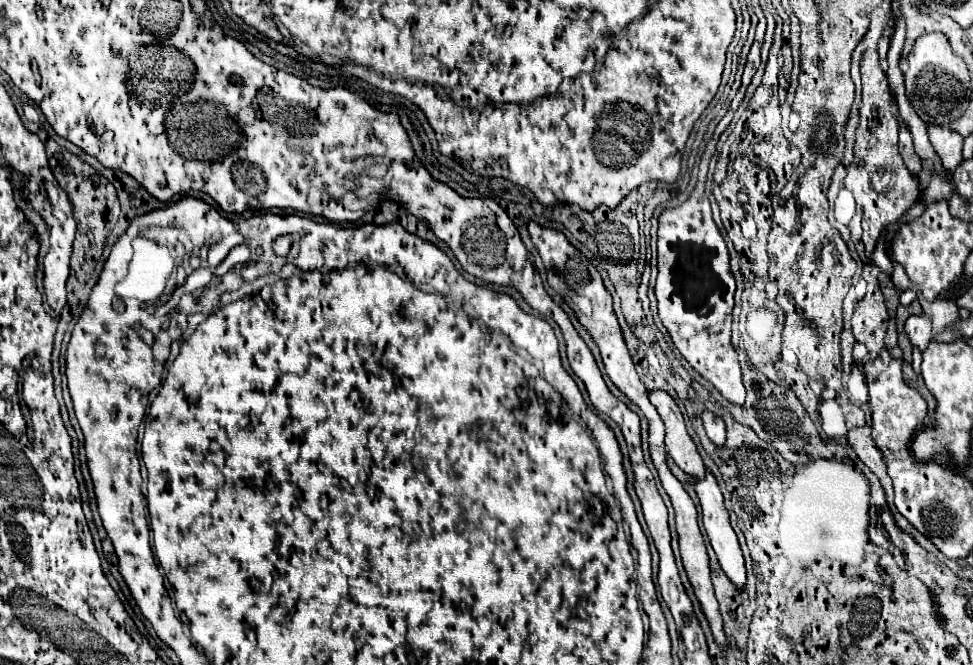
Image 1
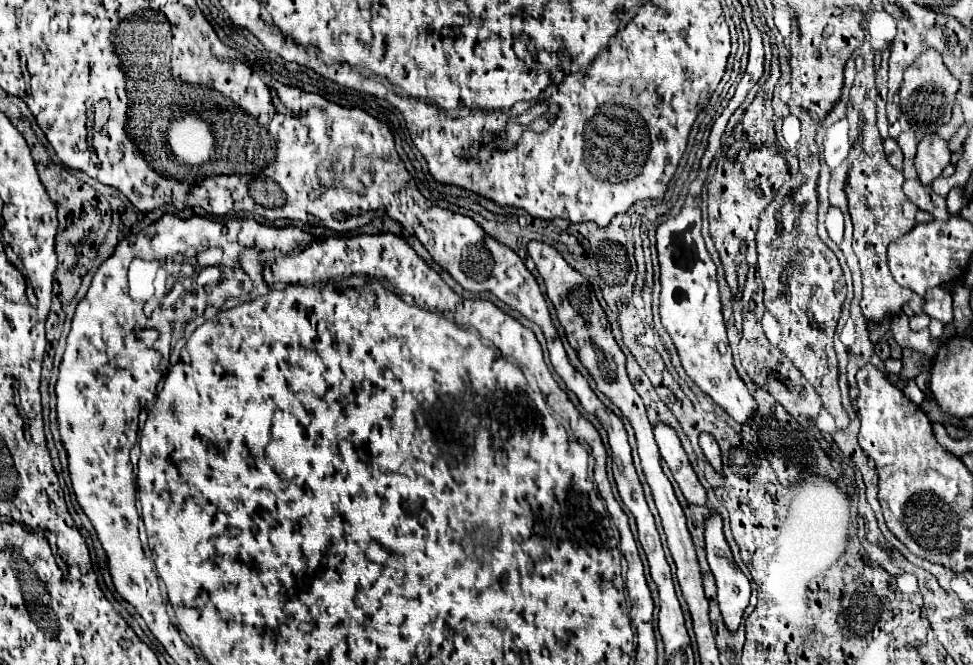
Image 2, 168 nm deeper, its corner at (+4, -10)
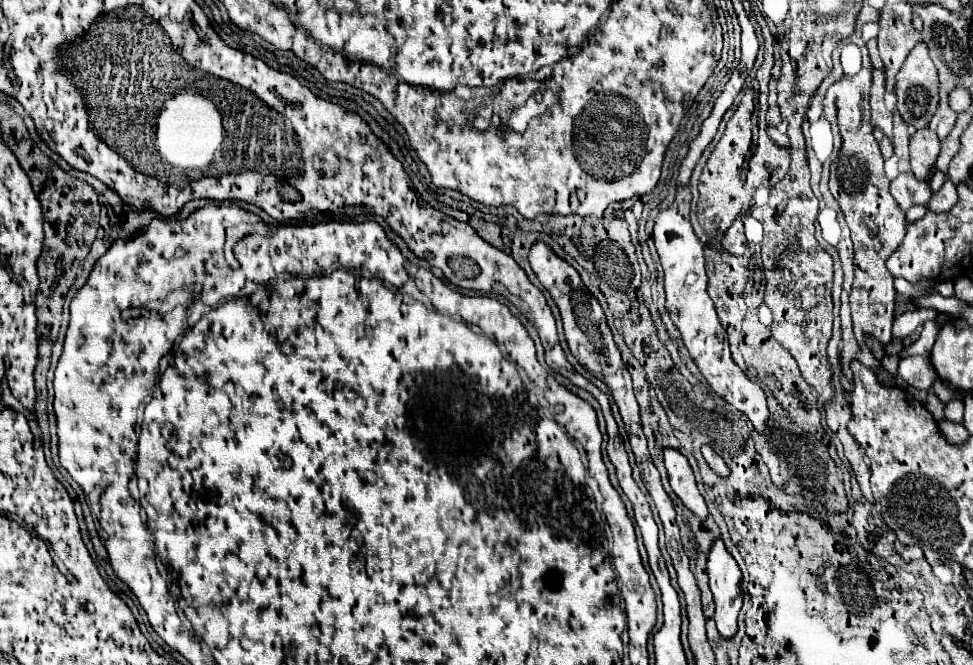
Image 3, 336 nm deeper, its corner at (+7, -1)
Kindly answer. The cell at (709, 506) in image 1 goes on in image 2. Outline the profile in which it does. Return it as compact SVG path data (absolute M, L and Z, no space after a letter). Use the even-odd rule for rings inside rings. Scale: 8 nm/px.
M712 511L710 513L710 519L706 521L706 553L708 553L708 565L712 569L712 575L714 575L714 581L716 581L716 599L718 599L718 607L720 607L720 613L722 613L722 619L724 619L724 625L728 631L736 631L738 625L741 623L741 619L744 615L744 611L748 606L748 599L750 599L750 581L746 579L746 575L736 567L734 563L734 557L732 557L732 551L724 539L724 533L722 533L722 517Z

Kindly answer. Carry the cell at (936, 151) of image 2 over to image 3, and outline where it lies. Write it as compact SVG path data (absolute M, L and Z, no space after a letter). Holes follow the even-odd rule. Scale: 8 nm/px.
M931 128L917 130L911 136L911 170L919 180L929 180L939 156L939 138Z

